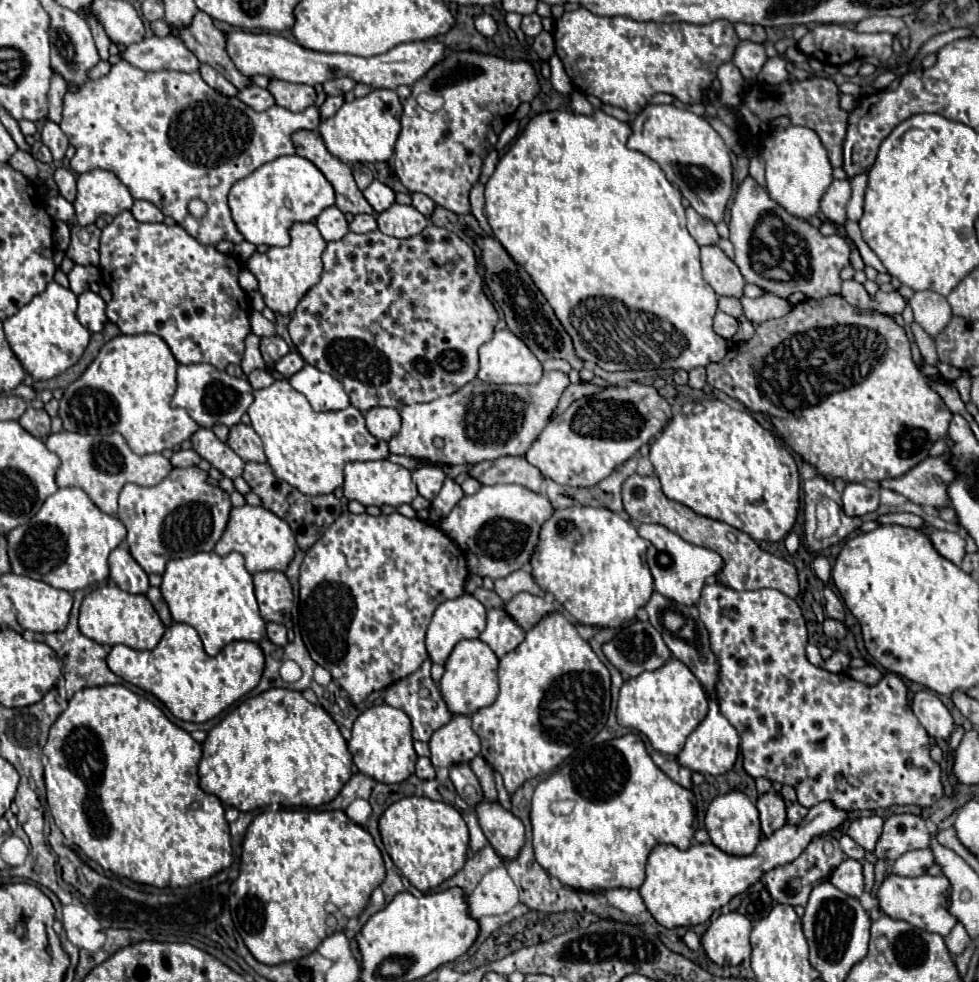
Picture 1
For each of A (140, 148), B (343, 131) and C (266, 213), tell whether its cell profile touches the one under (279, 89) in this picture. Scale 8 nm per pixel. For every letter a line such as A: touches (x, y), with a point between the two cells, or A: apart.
A: touches (293, 111)
B: apart
C: apart

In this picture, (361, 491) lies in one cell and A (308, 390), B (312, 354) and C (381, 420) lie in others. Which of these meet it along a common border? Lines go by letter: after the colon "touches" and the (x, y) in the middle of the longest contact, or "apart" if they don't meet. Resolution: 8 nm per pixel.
A: apart
B: apart
C: apart

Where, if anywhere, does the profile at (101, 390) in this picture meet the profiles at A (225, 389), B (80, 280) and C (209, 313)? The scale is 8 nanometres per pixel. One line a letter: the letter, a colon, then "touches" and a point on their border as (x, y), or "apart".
A: touches (181, 407)
B: apart
C: touches (159, 337)

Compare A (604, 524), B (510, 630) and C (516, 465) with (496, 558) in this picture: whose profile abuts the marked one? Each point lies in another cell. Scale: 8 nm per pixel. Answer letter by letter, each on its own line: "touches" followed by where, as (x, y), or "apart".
A: touches (538, 537)
B: apart
C: touches (515, 483)

